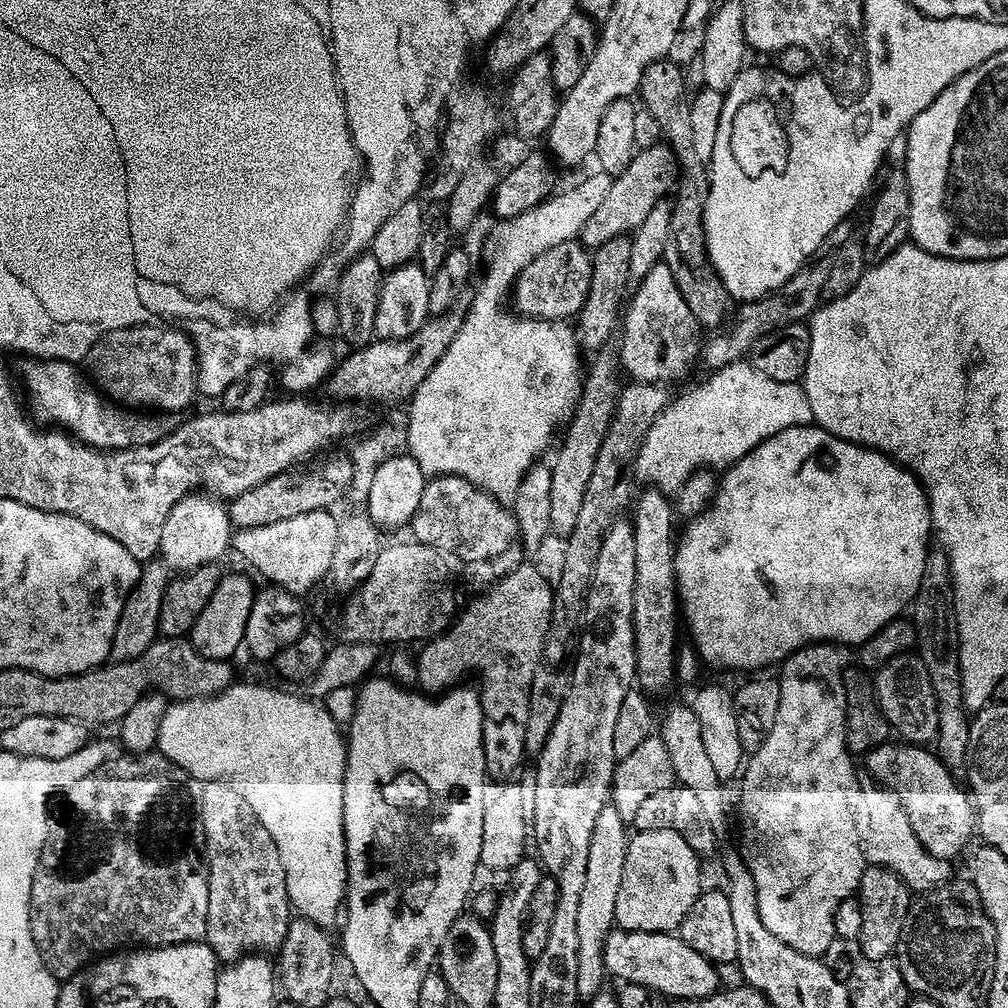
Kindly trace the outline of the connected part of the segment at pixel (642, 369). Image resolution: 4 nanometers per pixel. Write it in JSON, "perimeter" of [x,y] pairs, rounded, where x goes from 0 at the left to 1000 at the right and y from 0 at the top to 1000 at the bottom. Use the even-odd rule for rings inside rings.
{"perimeter":[[[658,260],[645,270],[644,274],[636,281],[630,292],[626,295],[621,306],[621,313],[617,317],[617,347],[618,368],[627,372],[626,376],[633,381],[653,381],[656,383],[667,383],[670,377],[679,377],[687,368],[690,361],[696,357],[696,324],[692,315],[685,310],[685,305],[681,302],[681,297],[677,294],[670,279],[669,272]]]}

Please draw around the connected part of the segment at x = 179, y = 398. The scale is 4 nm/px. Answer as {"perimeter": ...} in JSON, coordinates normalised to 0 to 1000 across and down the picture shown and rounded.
{"perimeter":[[[159,323],[123,325],[103,333],[87,350],[86,360],[91,361],[89,373],[106,396],[120,403],[131,407],[150,407],[155,411],[176,411],[196,397],[198,355],[194,351],[194,340],[186,329],[175,323],[155,324]]]}

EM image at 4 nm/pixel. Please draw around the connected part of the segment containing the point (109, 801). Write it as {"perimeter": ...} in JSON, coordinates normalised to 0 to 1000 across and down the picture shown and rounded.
{"perimeter":[[[158,748],[132,750],[120,749],[105,756],[81,776],[73,776],[63,787],[63,799],[55,803],[54,813],[48,819],[48,834],[44,846],[40,848],[40,858],[32,880],[32,926],[34,935],[57,973],[66,974],[82,964],[84,960],[100,950],[106,950],[120,942],[142,942],[145,940],[172,940],[178,937],[196,937],[206,928],[206,904],[208,903],[208,875],[204,856],[202,836],[202,813],[200,812],[200,792],[202,784],[199,775],[193,774],[185,764]]]}

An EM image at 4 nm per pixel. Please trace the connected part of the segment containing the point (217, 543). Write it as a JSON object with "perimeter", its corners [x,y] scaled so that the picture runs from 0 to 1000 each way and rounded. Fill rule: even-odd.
{"perimeter":[[[191,490],[185,493],[171,507],[161,528],[159,552],[162,559],[175,569],[189,569],[197,563],[217,561],[232,540],[232,525],[226,509],[226,500],[209,490]]]}

